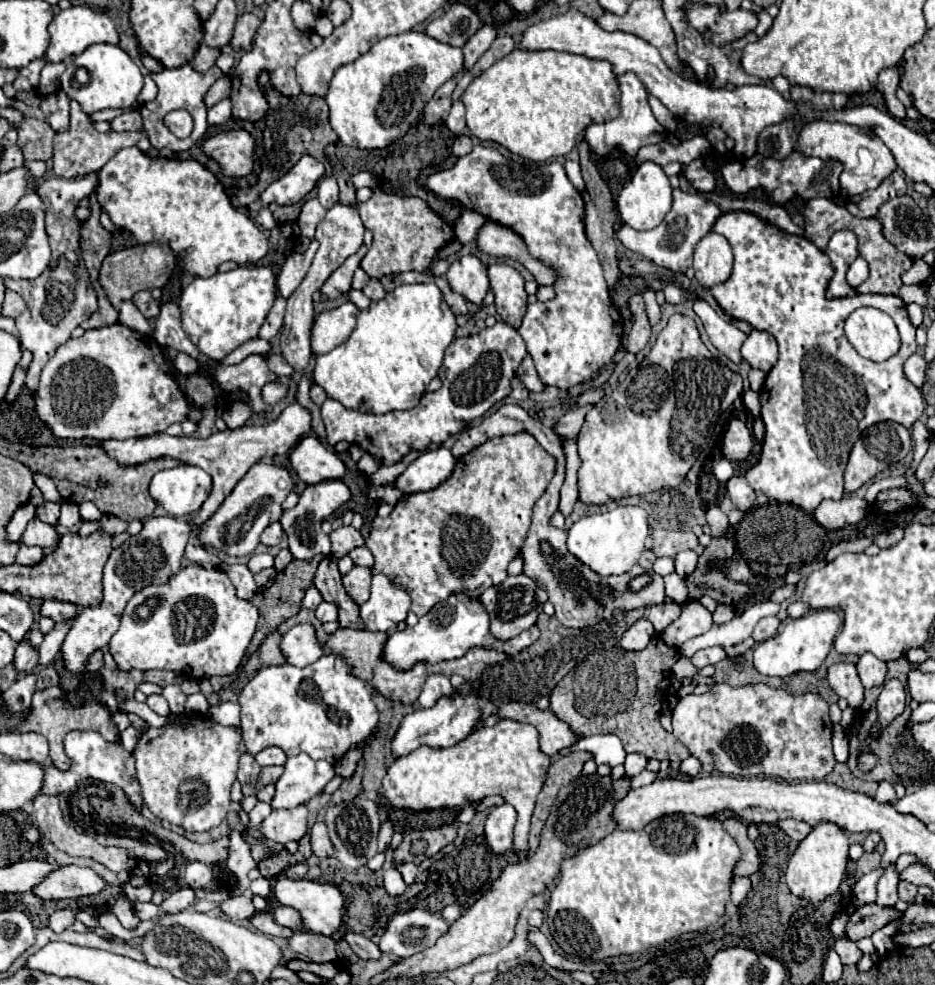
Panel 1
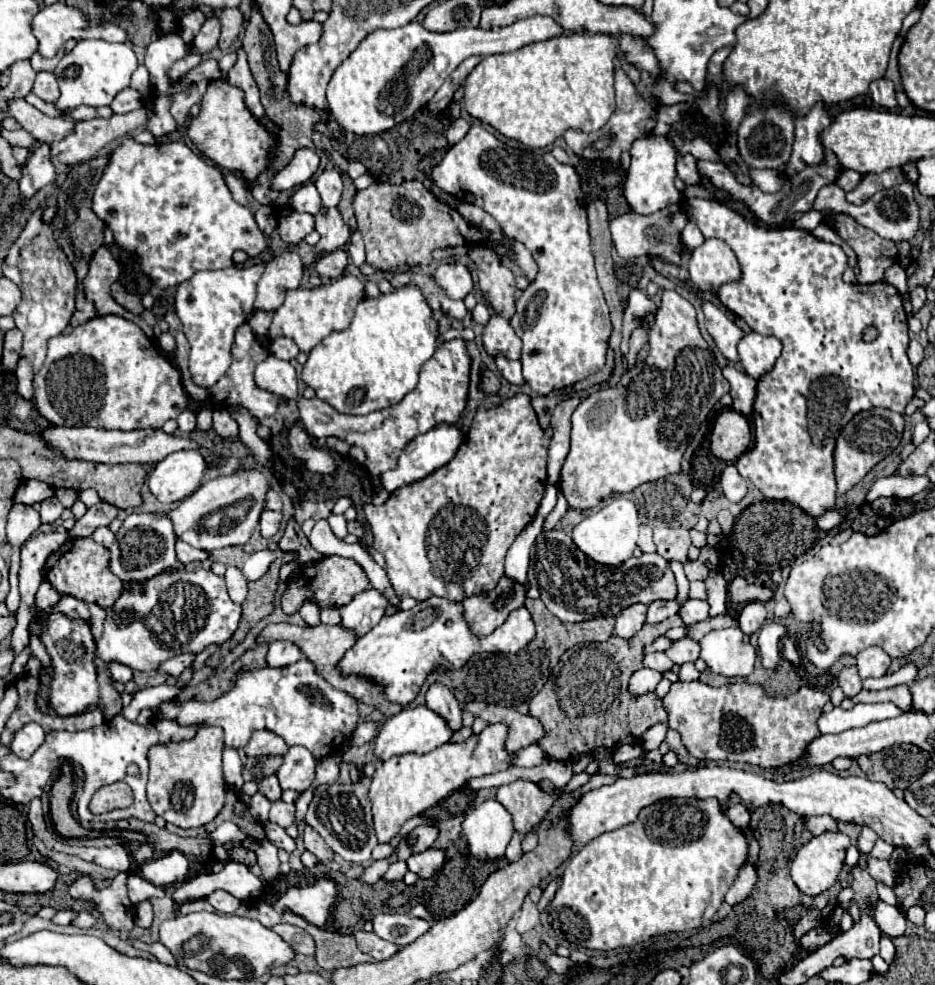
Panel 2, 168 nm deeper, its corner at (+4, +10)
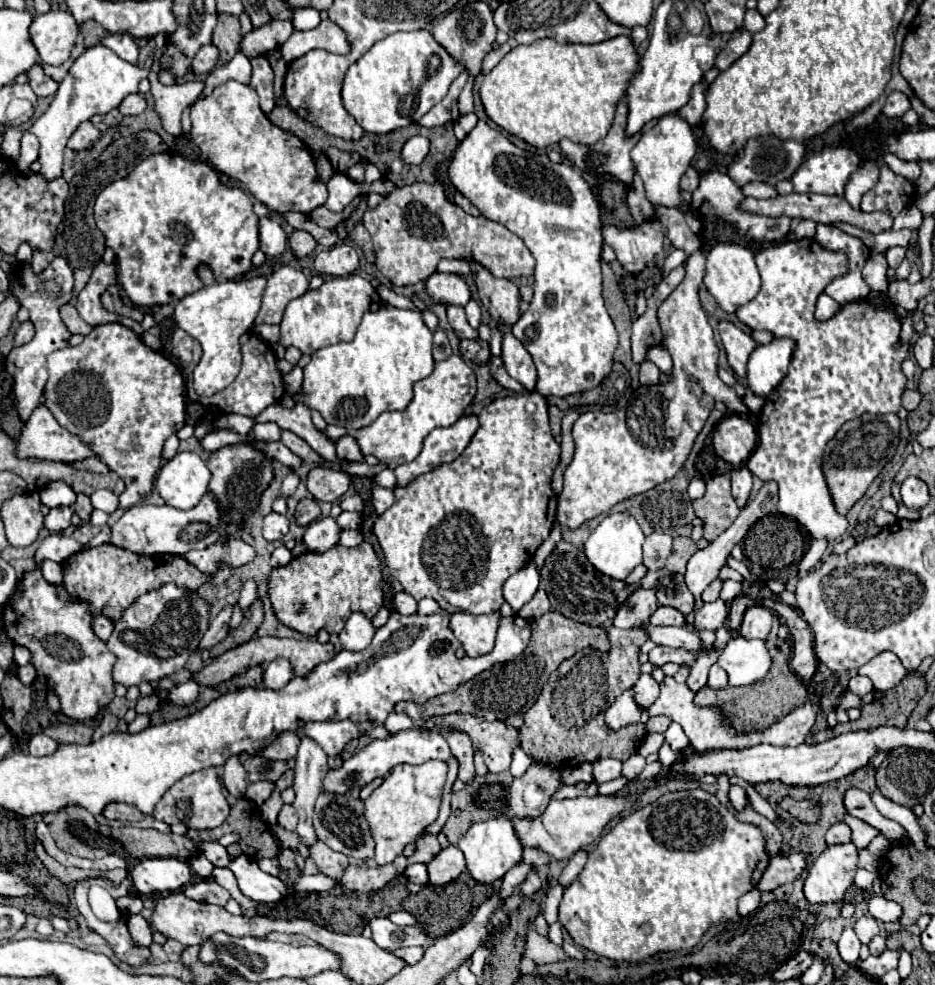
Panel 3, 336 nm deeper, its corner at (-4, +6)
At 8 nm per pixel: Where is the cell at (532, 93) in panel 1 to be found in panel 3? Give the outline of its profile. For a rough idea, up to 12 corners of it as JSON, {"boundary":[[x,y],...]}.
{"boundary":[[631,37],[513,47],[487,115],[533,147],[593,145],[639,71]]}

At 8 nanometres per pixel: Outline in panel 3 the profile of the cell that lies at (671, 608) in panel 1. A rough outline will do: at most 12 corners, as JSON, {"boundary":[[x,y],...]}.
{"boundary":[[657,607],[651,625],[685,625],[685,617],[671,607]]}

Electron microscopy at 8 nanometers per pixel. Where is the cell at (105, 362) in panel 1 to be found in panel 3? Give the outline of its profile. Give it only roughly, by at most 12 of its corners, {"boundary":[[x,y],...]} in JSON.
{"boundary":[[131,329],[49,355],[45,405],[151,495],[185,421],[181,371]]}

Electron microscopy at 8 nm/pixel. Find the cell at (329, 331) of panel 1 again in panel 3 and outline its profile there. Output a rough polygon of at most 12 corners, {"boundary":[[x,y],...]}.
{"boundary":[[361,275],[293,299],[281,345],[305,355],[351,341],[381,299]]}

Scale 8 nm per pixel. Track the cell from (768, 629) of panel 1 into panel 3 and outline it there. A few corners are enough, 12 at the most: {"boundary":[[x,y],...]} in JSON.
{"boundary":[[759,605],[745,611],[739,635],[765,641],[771,611]]}

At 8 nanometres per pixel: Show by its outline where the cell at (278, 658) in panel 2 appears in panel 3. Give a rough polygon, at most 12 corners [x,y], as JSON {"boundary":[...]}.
{"boundary":[[275,659],[263,669],[263,687],[283,689],[293,679],[291,667]]}

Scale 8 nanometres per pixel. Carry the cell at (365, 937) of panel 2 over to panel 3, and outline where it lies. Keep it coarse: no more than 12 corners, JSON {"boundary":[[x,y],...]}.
{"boundary":[[407,947],[393,951],[409,965],[421,961],[425,947]]}

